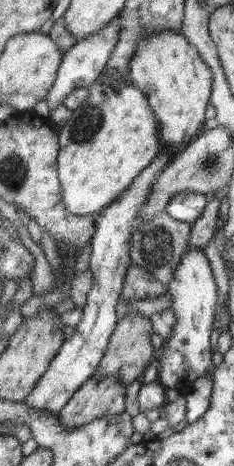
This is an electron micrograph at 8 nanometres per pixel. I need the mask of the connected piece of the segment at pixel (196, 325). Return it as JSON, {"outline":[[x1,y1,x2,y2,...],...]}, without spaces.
{"outline":[[198,248,185,251,167,288,173,301,171,309,175,313,176,323,172,335,165,339,157,353,157,382,165,389,177,388,181,396,186,396,195,380,205,374,213,363,209,336,217,308,217,284,205,252]]}

